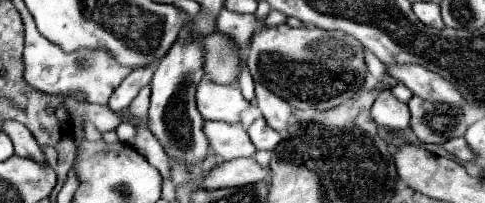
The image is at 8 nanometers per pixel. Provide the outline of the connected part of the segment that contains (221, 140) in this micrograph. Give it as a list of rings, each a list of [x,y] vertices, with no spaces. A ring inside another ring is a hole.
[[[205,122],[205,134],[209,138],[211,150],[223,160],[235,160],[255,152],[255,146],[241,122],[233,126],[229,122]]]

